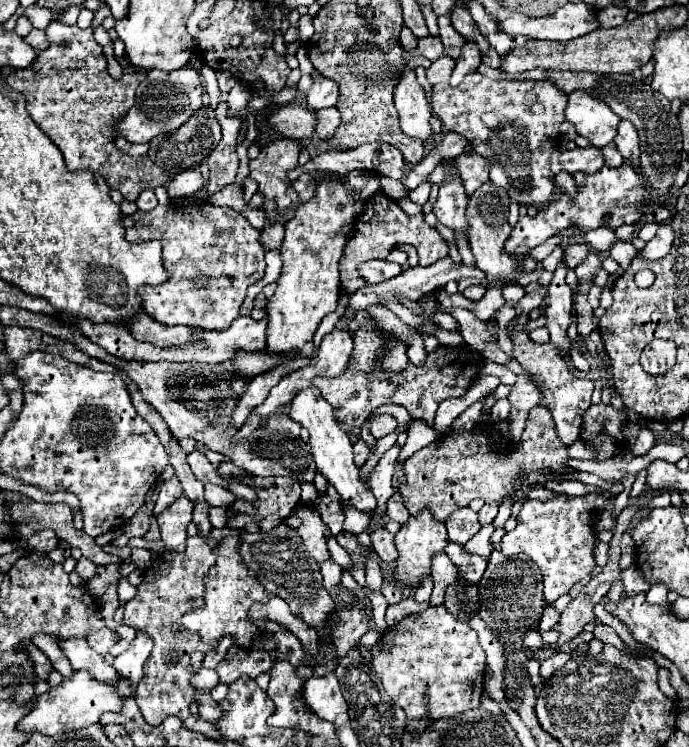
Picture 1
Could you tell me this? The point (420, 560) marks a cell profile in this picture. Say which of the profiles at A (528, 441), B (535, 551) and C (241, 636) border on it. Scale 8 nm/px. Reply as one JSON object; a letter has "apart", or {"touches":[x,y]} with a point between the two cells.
{"A":{"touches":[430,513]},"B":"apart","C":"apart"}

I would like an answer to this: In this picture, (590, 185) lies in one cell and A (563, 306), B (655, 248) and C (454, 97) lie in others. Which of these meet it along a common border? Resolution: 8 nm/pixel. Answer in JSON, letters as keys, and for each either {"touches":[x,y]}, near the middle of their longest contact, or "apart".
{"A":"apart","B":"apart","C":{"touches":[551,203]}}

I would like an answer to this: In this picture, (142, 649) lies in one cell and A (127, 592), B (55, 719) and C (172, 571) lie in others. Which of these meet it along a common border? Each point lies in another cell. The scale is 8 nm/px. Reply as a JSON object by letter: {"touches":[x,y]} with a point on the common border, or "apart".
{"A":"apart","B":{"touches":[128,682]},"C":{"touches":[147,657]}}

